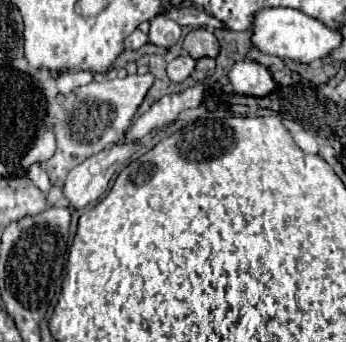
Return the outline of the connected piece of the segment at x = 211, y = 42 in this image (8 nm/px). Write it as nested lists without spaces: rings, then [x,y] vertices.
[[[198,28],[198,30],[192,30],[190,34],[186,34],[182,48],[196,60],[198,58],[216,58],[220,52],[216,36],[206,28]]]

